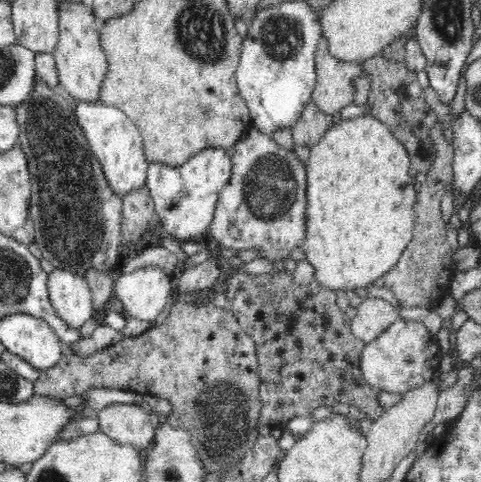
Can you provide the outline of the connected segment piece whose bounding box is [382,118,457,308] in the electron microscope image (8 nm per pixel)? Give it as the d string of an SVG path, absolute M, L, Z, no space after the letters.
M435 118L430 137L434 147L433 164L425 173L425 181L417 194L412 240L400 254L398 262L382 274L383 286L394 294L401 308L429 307L434 304L438 300L439 291L446 288L448 276L457 270L452 246L446 239L446 222L440 209L446 186L452 182L452 145L446 139L442 120Z

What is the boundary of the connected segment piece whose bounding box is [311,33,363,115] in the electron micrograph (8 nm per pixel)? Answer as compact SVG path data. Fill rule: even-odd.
M325 33L319 40L315 71L317 78L311 96L323 112L332 115L340 106L353 102L356 78L362 74L362 65L358 61L344 61L332 55Z

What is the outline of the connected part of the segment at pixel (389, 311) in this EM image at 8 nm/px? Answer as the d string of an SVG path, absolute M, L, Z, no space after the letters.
M367 297L355 309L356 316L351 319L351 331L365 343L374 340L389 324L400 318L399 310L382 298Z

